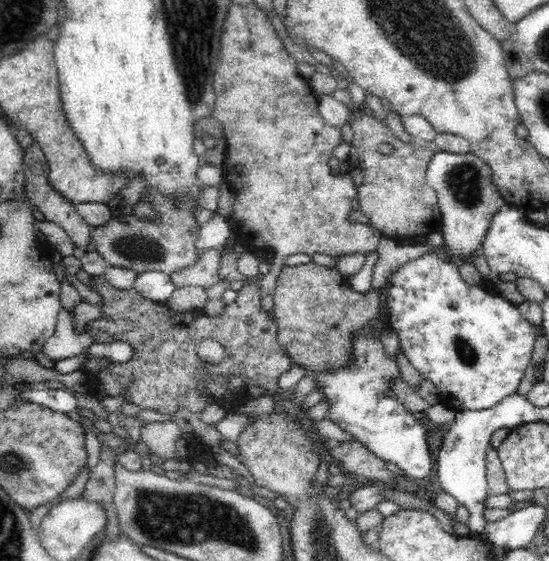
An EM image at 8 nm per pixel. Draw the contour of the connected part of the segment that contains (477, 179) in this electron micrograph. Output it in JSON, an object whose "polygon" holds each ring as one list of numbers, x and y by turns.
{"polygon":[[436,150,432,154,425,177,438,199,441,216,439,232,442,236,438,252,444,260,460,258,472,261,472,258,480,254,481,244,492,217,506,203,492,183,490,174,490,167,472,152,450,154]]}

